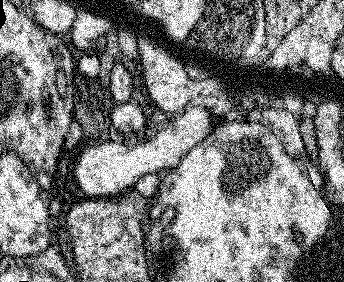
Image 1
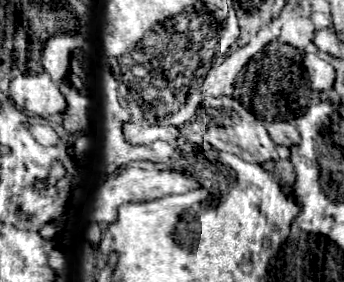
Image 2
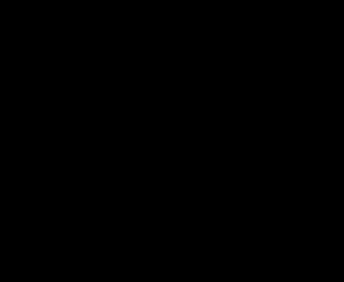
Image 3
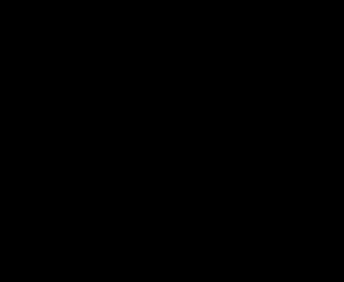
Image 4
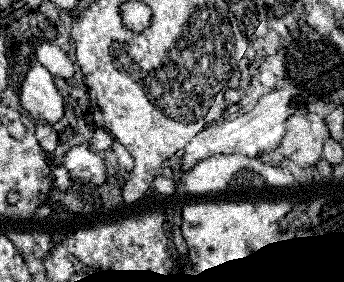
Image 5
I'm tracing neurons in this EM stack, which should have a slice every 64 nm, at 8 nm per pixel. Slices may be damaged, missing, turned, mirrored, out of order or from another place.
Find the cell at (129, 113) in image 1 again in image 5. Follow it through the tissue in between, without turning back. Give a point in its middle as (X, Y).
(81, 164)

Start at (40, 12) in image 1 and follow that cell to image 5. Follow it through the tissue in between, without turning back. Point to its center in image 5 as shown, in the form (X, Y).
(39, 94)

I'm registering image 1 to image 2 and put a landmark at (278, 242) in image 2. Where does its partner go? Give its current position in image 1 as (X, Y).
(310, 244)

